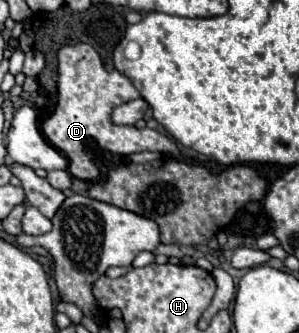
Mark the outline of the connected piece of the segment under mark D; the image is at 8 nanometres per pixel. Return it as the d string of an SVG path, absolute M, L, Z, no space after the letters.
M91 44L65 46L59 50L57 58L57 104L55 112L43 122L41 130L45 138L69 158L67 170L71 176L89 182L99 181L101 175L95 157L103 152L111 152L117 156L127 156L143 150L171 156L179 154L175 142L157 130L137 130L135 126L115 126L111 122L111 110L121 102L139 98L139 92L131 84L131 80L119 74L117 70L107 72Z

